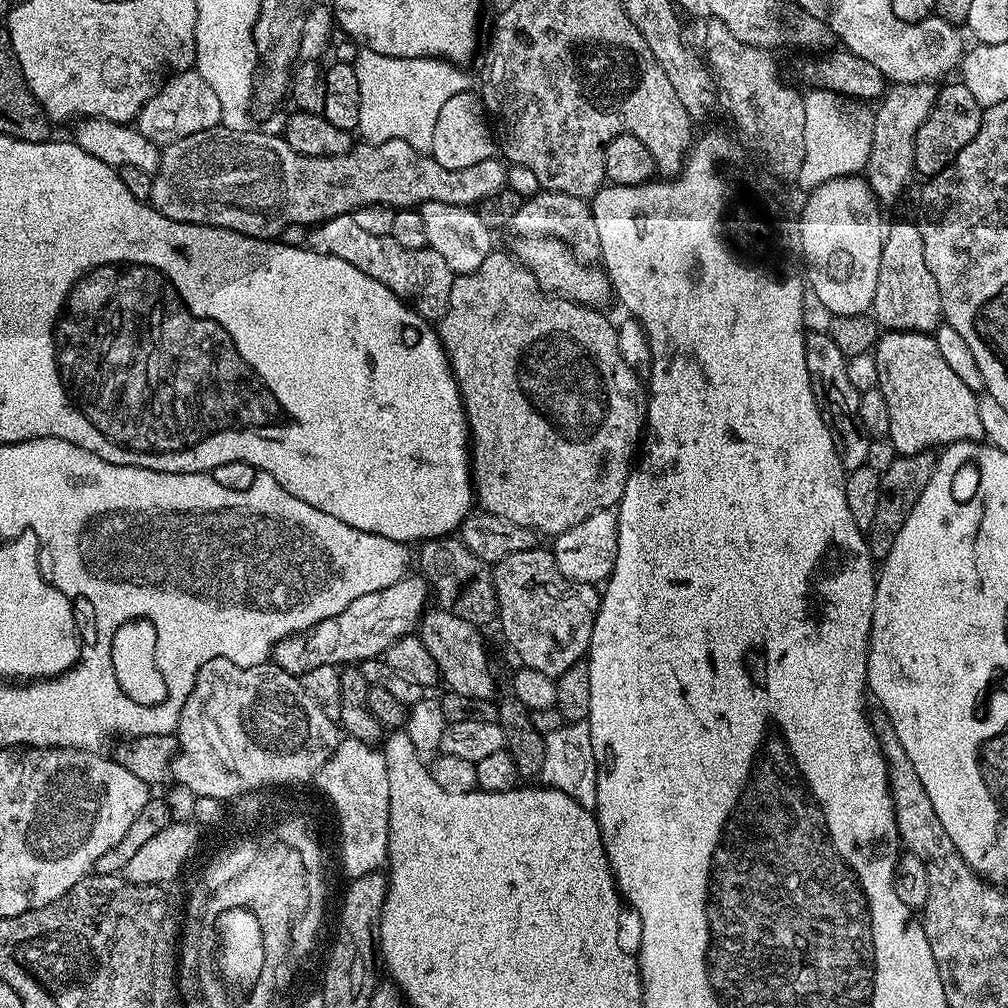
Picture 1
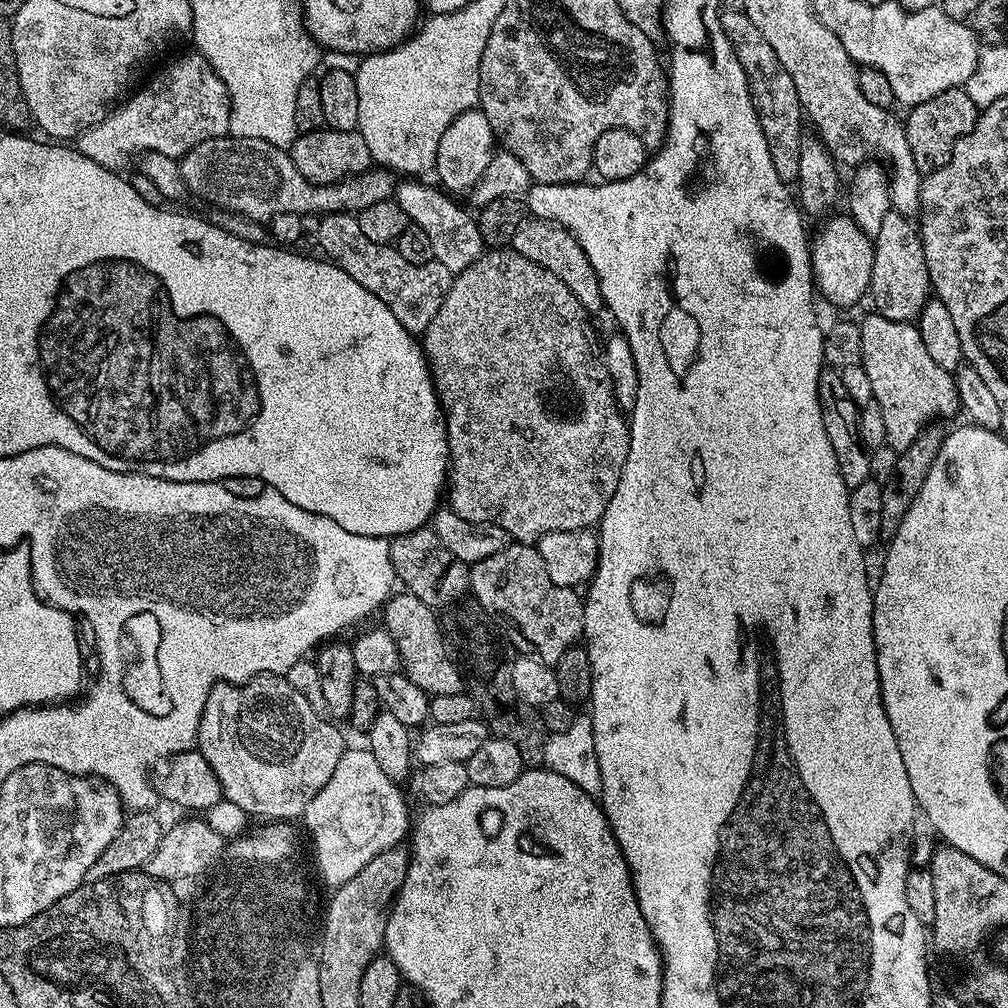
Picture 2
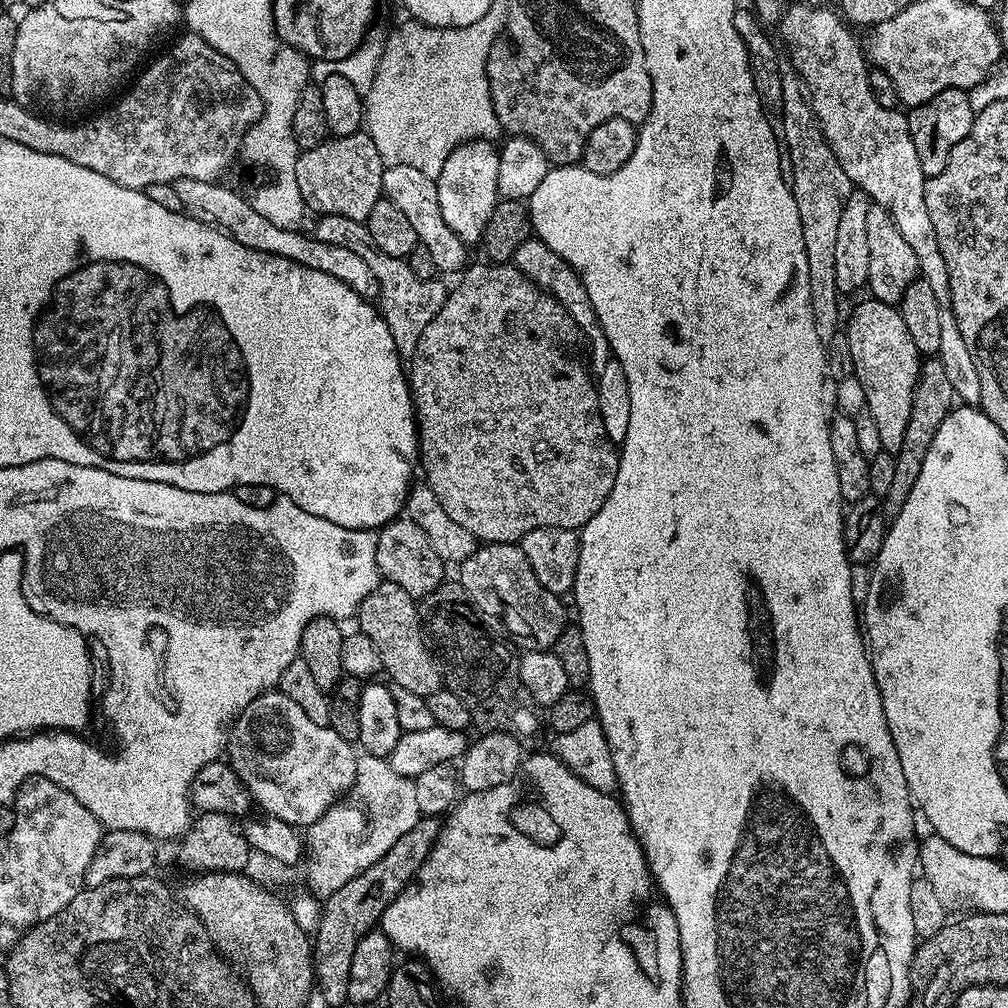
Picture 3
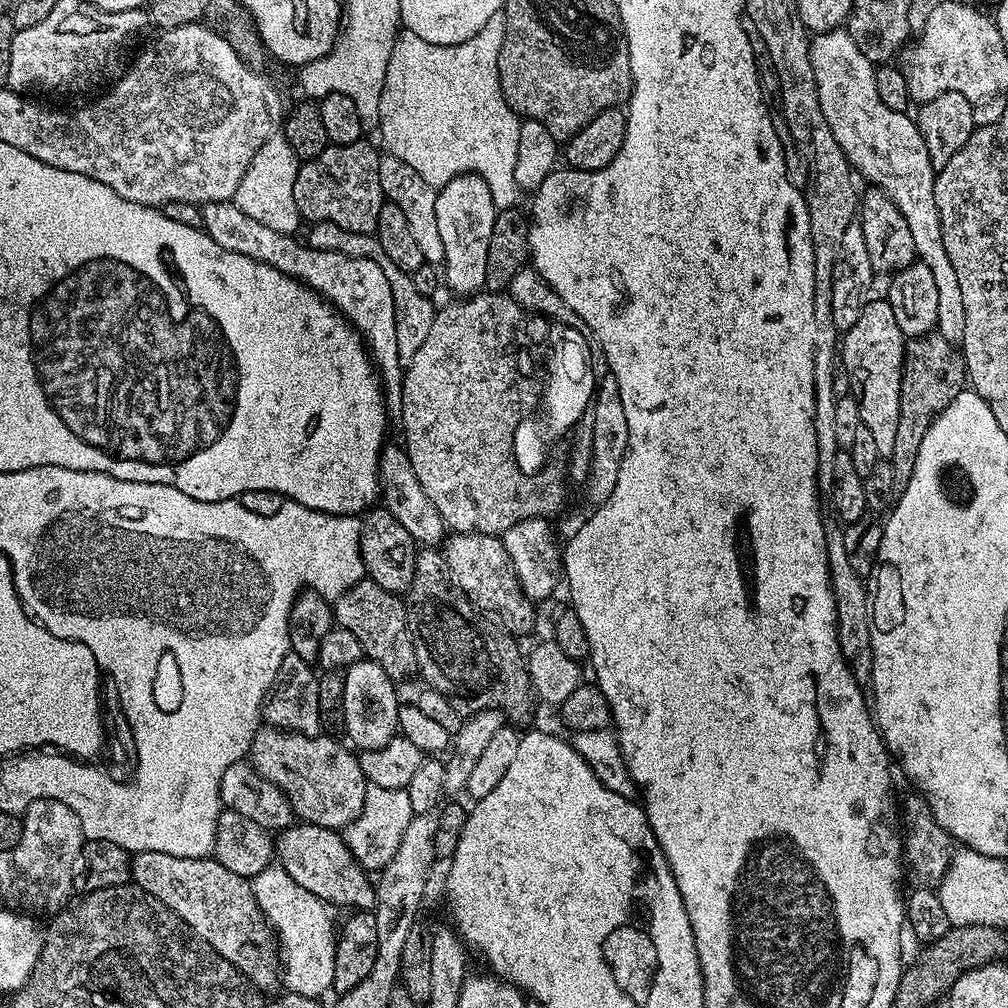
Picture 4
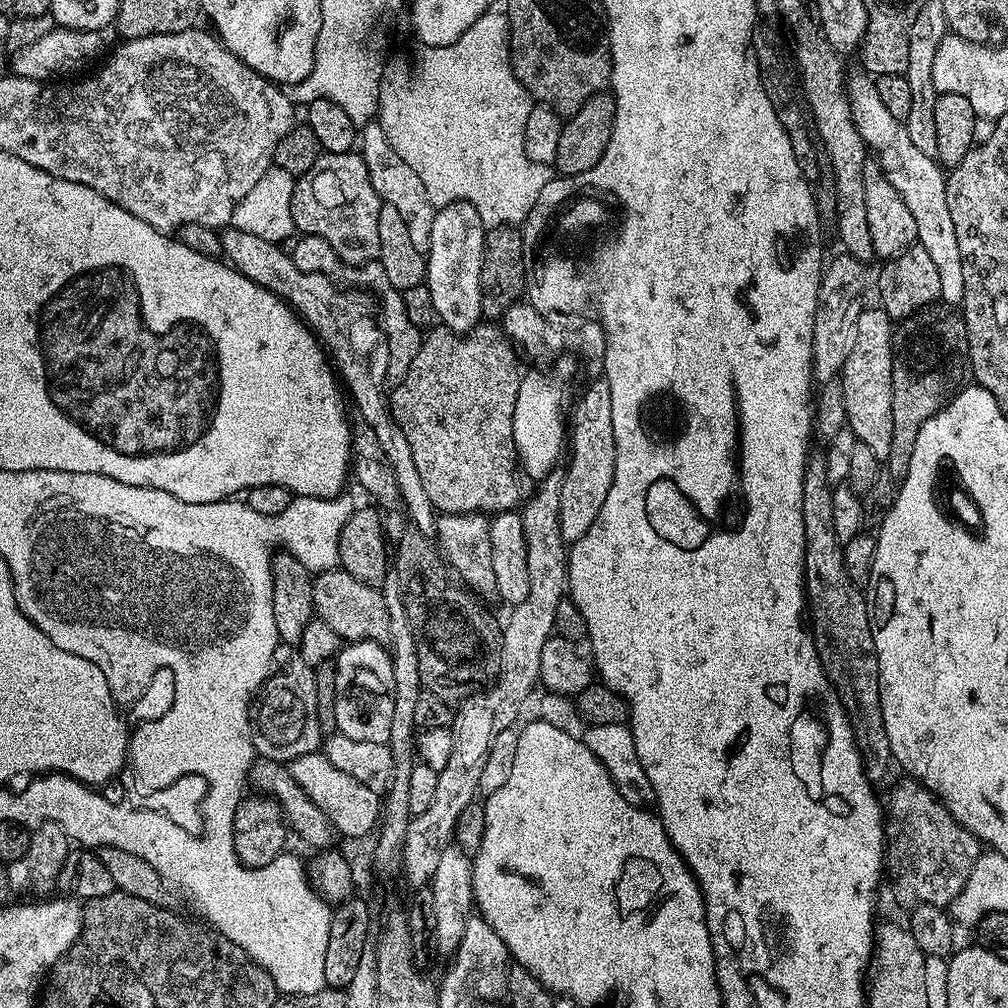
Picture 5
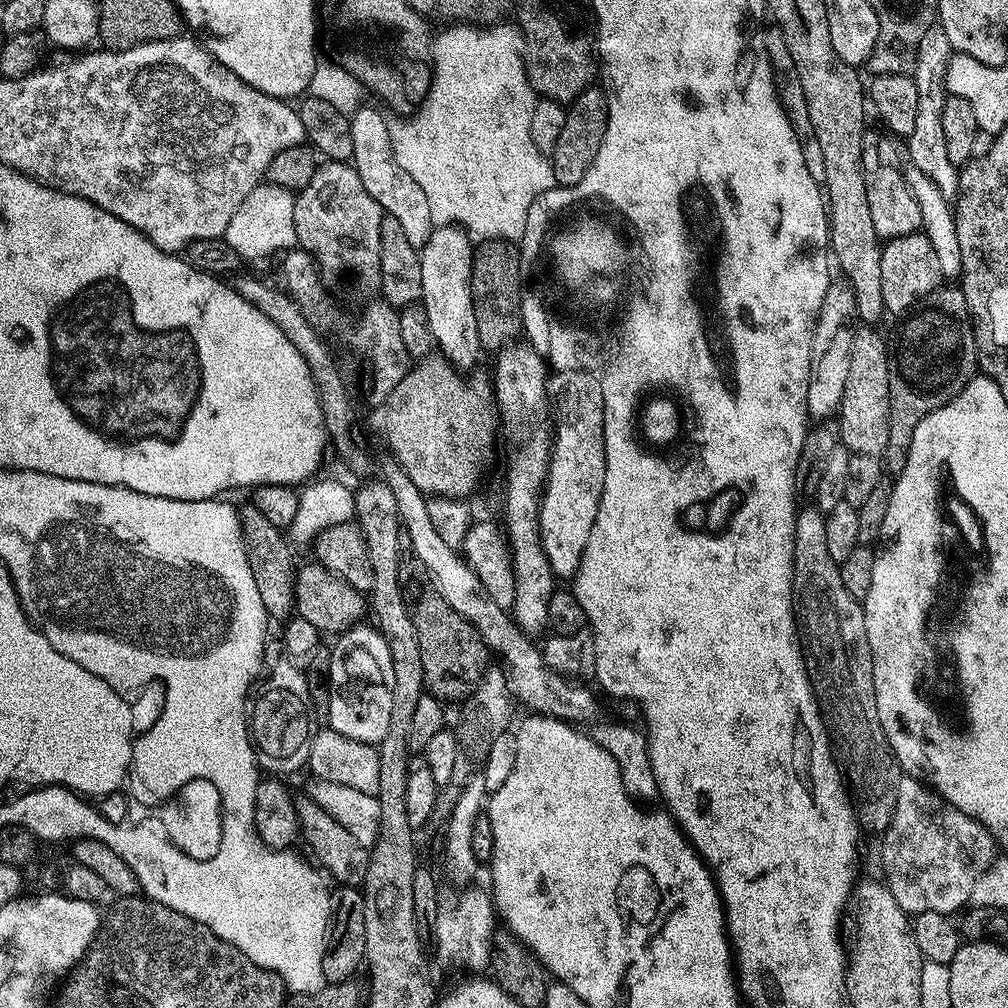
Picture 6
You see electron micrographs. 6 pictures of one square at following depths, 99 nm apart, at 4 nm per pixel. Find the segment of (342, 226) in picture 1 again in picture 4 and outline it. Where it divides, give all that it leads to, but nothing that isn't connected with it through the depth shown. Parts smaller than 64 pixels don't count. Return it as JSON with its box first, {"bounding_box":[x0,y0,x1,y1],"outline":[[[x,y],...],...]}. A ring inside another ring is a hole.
{"bounding_box":[306,222,437,362],"outline":[[[315,222],[306,236],[306,243],[314,248],[331,248],[340,252],[355,253],[357,250],[370,250],[370,256],[385,271],[387,281],[394,294],[394,310],[396,311],[396,329],[398,330],[398,354],[401,361],[407,362],[418,354],[418,349],[422,347],[422,342],[426,342],[426,334],[430,334],[430,326],[434,322],[437,309],[432,308],[433,301],[429,297],[418,294],[417,287],[414,286],[409,273],[398,270],[390,258],[386,258],[386,250],[376,242],[375,235],[366,232],[351,232],[342,230],[342,226],[334,226],[334,222]]]}

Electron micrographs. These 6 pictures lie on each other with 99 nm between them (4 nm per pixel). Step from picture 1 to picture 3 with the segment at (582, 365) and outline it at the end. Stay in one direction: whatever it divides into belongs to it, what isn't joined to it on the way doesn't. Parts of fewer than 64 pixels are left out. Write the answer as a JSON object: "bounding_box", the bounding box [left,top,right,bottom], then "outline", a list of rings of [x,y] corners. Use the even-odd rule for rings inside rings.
{"bounding_box":[406,262,620,544],"outline":[[[472,262],[463,269],[442,310],[422,330],[406,372],[416,409],[418,468],[424,471],[423,483],[434,490],[442,510],[462,530],[470,530],[477,541],[486,544],[514,544],[539,528],[579,530],[610,498],[620,453],[602,426],[593,373],[564,349],[568,340],[577,339],[576,324],[553,296],[530,282],[515,264],[483,263]],[[562,407],[568,410],[566,417],[553,418]],[[506,476],[568,476],[570,486],[566,482],[564,498],[550,498],[548,504],[540,498],[538,504],[528,504],[528,498],[512,498],[514,494],[498,488],[496,480],[508,480]]]}

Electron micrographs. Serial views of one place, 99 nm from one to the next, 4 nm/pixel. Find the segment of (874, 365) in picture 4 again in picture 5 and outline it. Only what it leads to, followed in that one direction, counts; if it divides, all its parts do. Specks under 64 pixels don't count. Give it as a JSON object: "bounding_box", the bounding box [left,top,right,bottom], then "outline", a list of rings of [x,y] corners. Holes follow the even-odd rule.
{"bounding_box":[838,306,894,461],"outline":[[[880,306],[865,307],[858,318],[858,326],[854,334],[854,350],[850,350],[850,358],[846,358],[846,366],[838,379],[844,395],[844,419],[846,426],[857,441],[869,447],[880,461],[887,461],[890,454],[890,441],[894,438],[894,410],[890,410],[892,397],[892,334],[894,321]]]}

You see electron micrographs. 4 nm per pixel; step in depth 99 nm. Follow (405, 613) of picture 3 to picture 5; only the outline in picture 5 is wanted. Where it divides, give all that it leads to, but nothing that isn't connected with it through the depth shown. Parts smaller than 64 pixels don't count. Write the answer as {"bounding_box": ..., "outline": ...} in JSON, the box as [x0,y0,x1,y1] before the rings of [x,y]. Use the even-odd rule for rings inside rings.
{"bounding_box":[312,566,390,642],"outline":[[[339,566],[329,568],[313,579],[312,601],[316,607],[315,619],[326,622],[326,626],[330,626],[339,634],[341,641],[384,642],[389,639],[390,614],[386,610],[383,591],[366,582],[358,582],[358,578],[354,578]]]}

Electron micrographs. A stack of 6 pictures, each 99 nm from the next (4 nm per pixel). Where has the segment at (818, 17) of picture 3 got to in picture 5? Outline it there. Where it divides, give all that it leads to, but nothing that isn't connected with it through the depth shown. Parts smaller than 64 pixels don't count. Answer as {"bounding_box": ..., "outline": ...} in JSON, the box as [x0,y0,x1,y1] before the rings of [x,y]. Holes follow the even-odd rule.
{"bounding_box":[846,70,966,306],"outline":[[[863,70],[857,72],[857,76],[849,75],[846,80],[854,126],[858,126],[858,134],[864,140],[864,145],[879,160],[886,178],[890,178],[890,184],[898,190],[898,194],[902,194],[910,214],[914,214],[918,244],[930,254],[938,270],[941,286],[939,299],[948,306],[963,305],[966,278],[962,274],[962,254],[954,234],[954,221],[950,219],[950,206],[946,206],[945,169],[933,157],[922,154],[914,142],[910,142],[910,134],[904,129],[902,121],[894,118],[894,114],[886,110],[882,98],[878,98],[875,79]]]}

